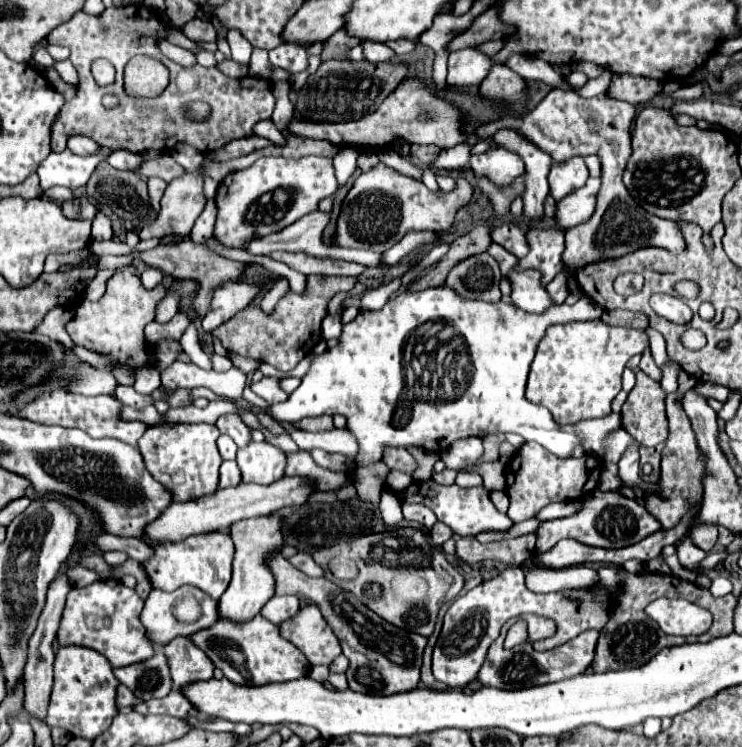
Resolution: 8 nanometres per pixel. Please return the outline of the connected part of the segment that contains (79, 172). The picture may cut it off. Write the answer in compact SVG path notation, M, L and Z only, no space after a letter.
M102 147L96 155L88 157L78 157L72 151L64 149L62 153L50 153L36 169L40 177L40 187L42 191L60 185L68 189L84 187L96 169L96 165L105 160L113 151L110 148Z

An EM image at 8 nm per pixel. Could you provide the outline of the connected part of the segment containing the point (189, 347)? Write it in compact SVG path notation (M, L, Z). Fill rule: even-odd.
M190 317L188 329L184 331L184 335L182 335L182 339L180 339L180 345L182 345L182 351L188 353L190 359L192 359L198 367L202 367L202 369L210 369L210 367L212 367L210 357L202 351L200 343L198 343L198 327L196 327L196 323L194 323L192 317Z

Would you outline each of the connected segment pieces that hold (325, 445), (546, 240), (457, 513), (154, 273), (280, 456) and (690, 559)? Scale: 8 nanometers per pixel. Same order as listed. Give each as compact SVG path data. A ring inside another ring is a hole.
M290 429L290 437L304 451L324 449L330 453L342 453L352 459L358 453L358 441L346 429L334 429L334 431L326 431L326 433L306 433L306 431L298 431L298 429Z
M528 229L528 243L530 243L530 253L518 261L514 271L536 269L540 271L542 287L546 287L562 269L564 231L562 229Z
M428 481L428 495L422 497L420 495L420 487L414 483L410 485L408 489L396 493L400 497L400 501L410 501L410 503L424 503L428 505L438 521L450 525L458 535L462 537L476 537L478 533L484 533L484 531L510 531L514 527L514 521L506 515L506 513L500 513L490 497L488 497L488 489L484 487L470 487L470 489L464 489L464 487L458 487L458 485L438 485L436 481Z
M146 267L146 271L142 271L142 283L146 289L154 289L158 283L161 283L163 274L160 270L152 267Z
M266 441L248 443L244 449L238 449L238 467L242 471L242 481L254 483L274 483L284 475L286 453Z
M684 539L678 545L678 559L686 569L698 571L700 563L706 559L706 553L702 553L702 549L698 549L690 539Z

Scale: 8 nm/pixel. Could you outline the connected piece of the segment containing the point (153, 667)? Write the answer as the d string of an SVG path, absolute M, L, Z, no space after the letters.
M156 651L156 655L146 661L114 669L114 675L122 685L126 685L136 697L144 701L166 697L172 691L172 679L164 651Z

